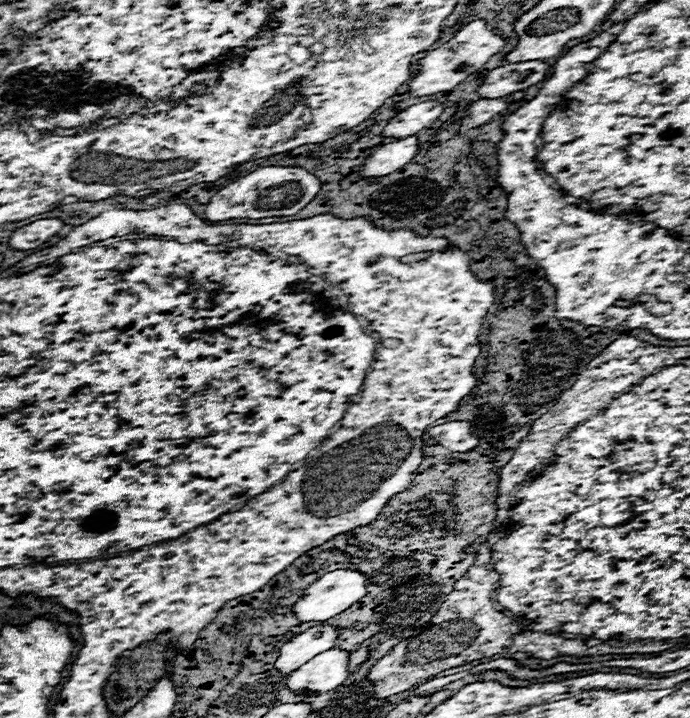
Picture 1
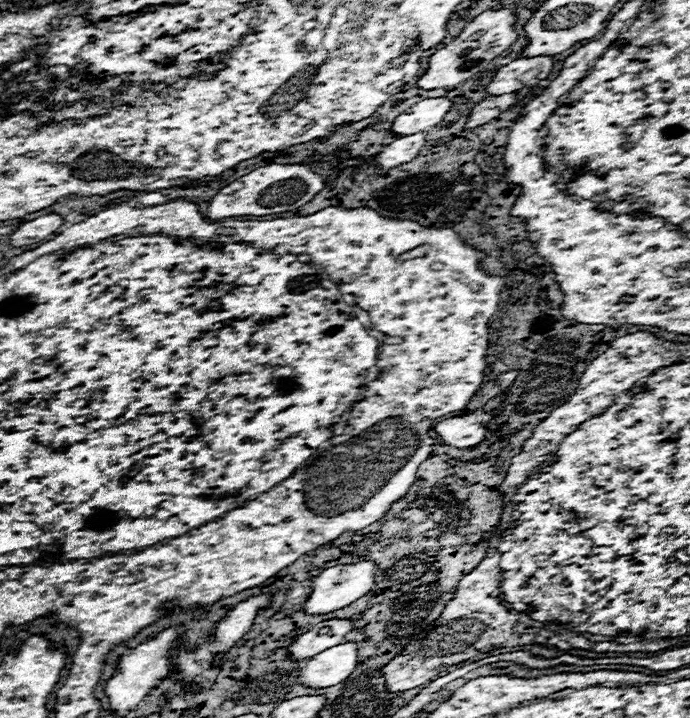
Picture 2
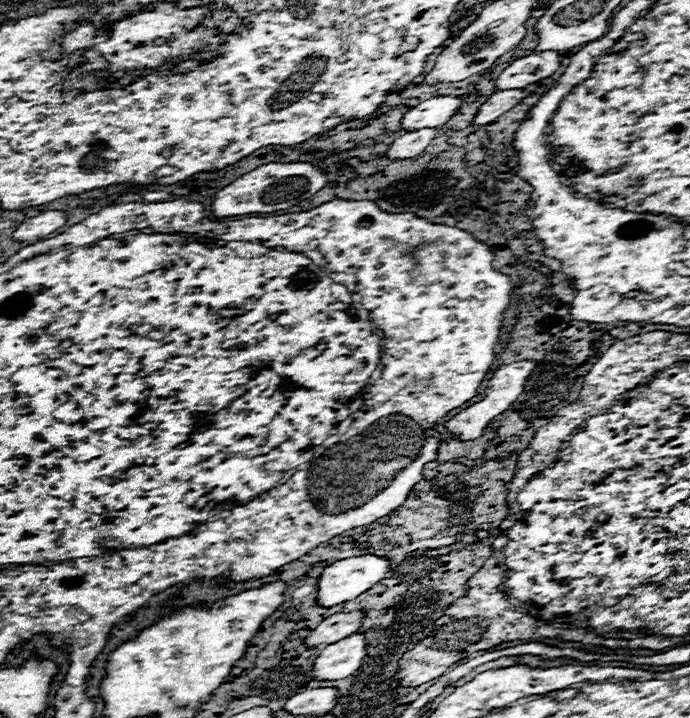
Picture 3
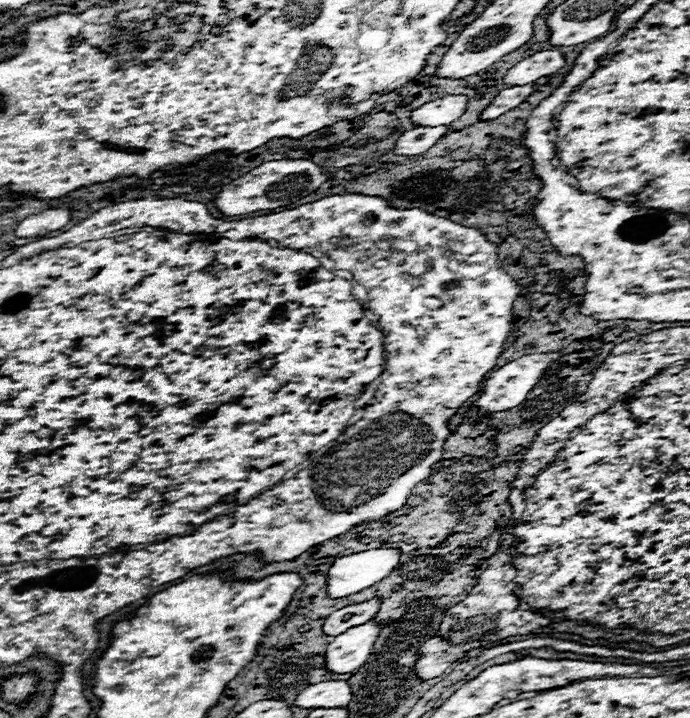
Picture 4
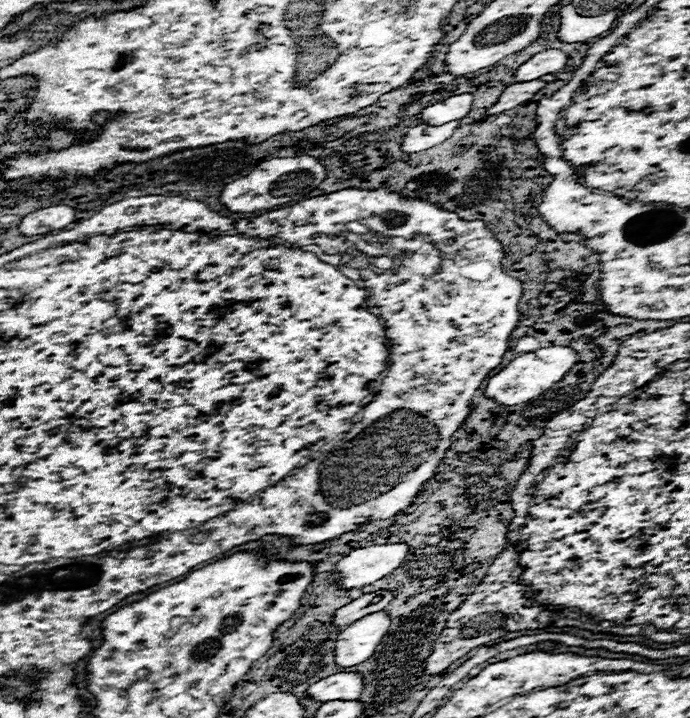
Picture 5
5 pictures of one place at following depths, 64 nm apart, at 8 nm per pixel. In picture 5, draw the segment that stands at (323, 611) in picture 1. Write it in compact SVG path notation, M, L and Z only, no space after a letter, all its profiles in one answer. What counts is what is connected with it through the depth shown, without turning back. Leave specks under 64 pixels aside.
M380 544L352 550L336 562L336 572L340 574L336 584L342 590L364 588L396 570L406 554L406 544Z

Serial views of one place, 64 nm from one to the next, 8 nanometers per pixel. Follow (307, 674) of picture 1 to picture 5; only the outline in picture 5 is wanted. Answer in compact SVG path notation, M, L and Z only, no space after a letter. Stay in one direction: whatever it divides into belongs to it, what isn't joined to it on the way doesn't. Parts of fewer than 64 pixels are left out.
M384 610L364 616L362 620L344 628L334 644L334 662L340 668L352 668L368 660L384 634L390 628L390 618Z

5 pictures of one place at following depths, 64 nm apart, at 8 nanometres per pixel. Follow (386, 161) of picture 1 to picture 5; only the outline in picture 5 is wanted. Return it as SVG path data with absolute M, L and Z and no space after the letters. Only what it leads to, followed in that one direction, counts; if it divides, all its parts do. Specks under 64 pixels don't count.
M458 120L442 124L442 126L428 126L428 124L418 124L414 128L410 128L402 140L402 152L406 154L414 154L414 152L422 152L428 150L432 146L438 146L440 142L444 142L446 138L452 136L452 132L458 128Z

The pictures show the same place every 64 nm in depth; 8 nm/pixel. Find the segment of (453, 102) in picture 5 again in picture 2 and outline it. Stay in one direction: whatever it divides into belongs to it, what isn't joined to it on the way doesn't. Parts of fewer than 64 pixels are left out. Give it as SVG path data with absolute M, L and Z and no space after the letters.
M428 98L422 100L414 106L410 106L406 112L402 112L394 122L392 122L392 132L398 136L408 136L412 132L422 132L432 126L436 126L444 114L450 110L452 102L448 98Z

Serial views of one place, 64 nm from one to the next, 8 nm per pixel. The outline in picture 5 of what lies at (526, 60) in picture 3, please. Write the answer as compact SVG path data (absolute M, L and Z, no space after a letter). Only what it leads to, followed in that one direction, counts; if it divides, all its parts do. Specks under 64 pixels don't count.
M544 50L534 54L530 60L526 60L522 66L514 70L514 82L520 80L536 80L544 74L556 74L560 72L568 62L568 56L562 50Z

